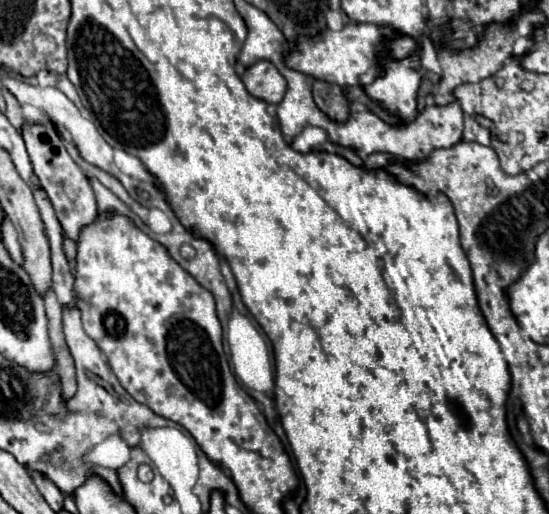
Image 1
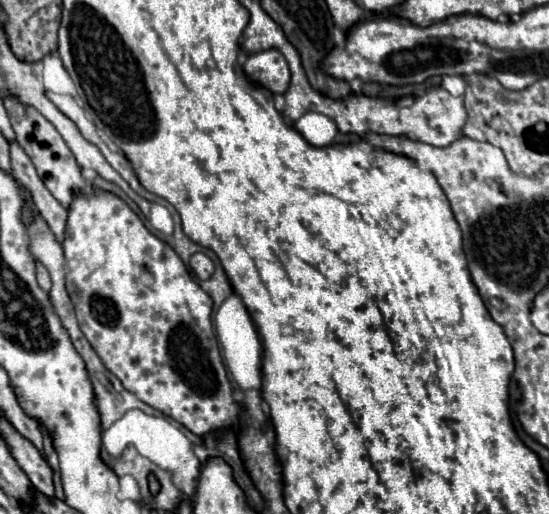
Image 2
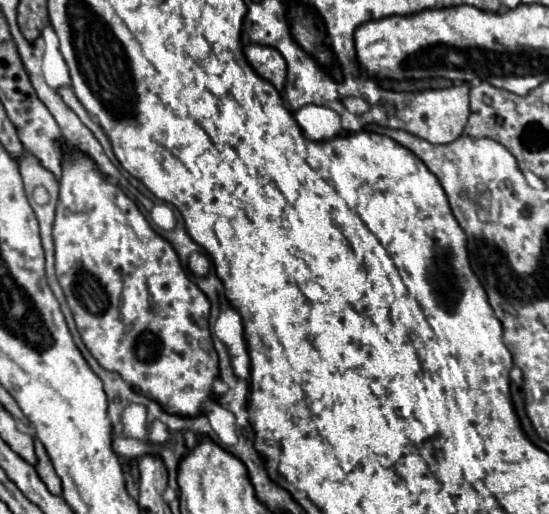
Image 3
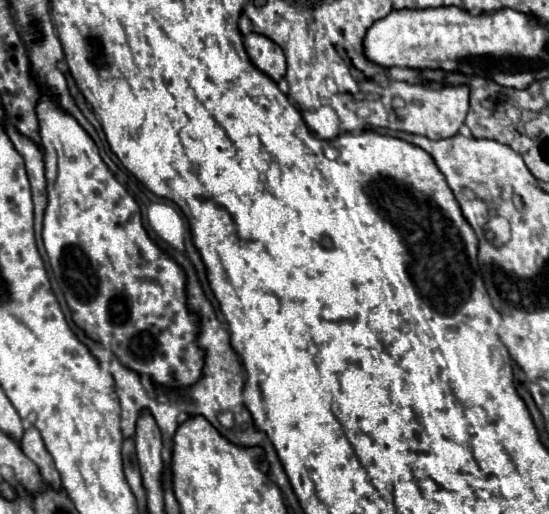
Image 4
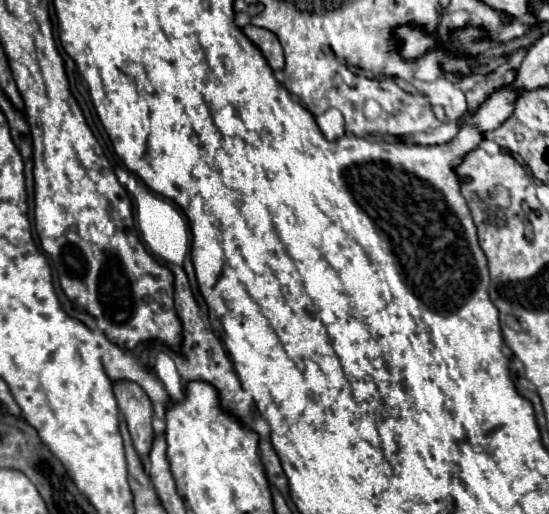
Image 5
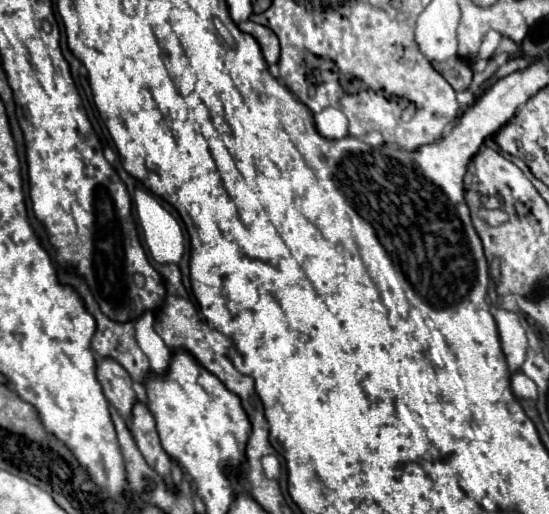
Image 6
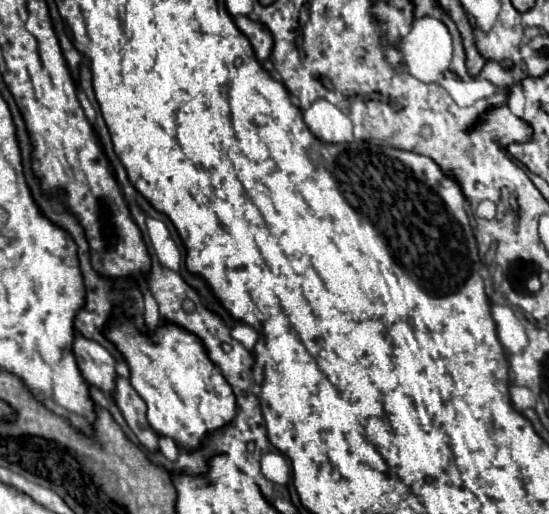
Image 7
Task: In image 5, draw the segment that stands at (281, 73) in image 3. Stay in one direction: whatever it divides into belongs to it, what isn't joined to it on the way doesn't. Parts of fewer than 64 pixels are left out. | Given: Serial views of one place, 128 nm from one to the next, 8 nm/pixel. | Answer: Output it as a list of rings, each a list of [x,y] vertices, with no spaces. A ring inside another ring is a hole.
[[[252,24],[244,26],[242,32],[262,52],[262,56],[266,58],[266,62],[270,64],[272,70],[282,70],[284,68],[284,52],[282,52],[282,46],[272,32],[268,32],[264,28],[258,28],[258,26],[252,26]]]

